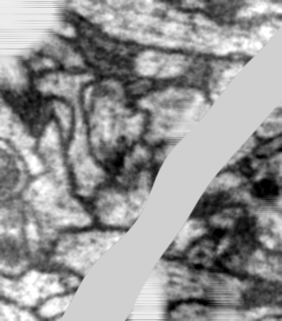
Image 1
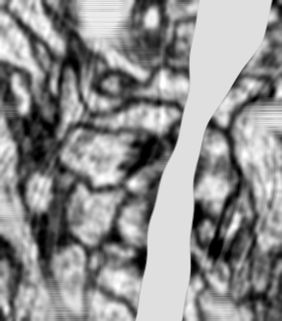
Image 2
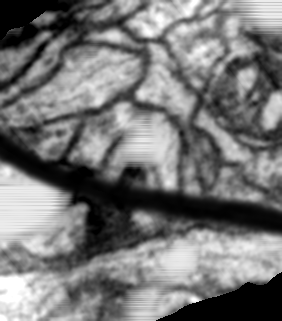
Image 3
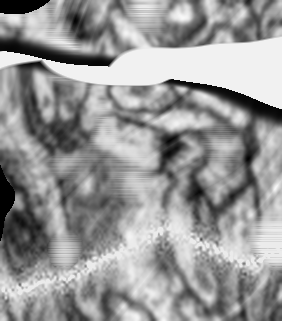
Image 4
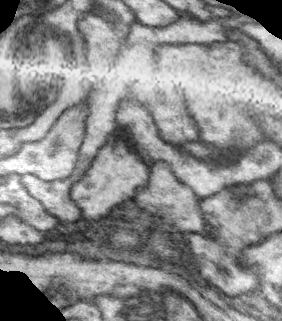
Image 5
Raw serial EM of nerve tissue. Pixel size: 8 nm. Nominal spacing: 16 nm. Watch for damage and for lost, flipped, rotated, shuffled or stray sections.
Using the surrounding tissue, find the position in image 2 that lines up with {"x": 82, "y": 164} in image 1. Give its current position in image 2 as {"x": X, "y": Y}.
{"x": 147, "y": 115}

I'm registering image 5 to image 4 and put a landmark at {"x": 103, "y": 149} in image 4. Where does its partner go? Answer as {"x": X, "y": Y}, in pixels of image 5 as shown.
{"x": 103, "y": 211}

